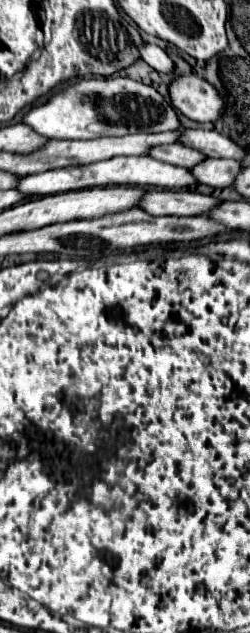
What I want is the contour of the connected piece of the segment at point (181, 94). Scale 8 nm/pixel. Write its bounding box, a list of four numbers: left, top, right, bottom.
[169,73,223,123]

